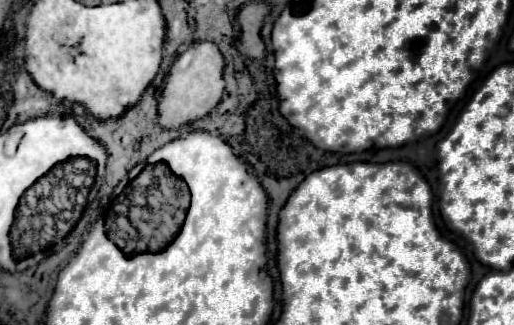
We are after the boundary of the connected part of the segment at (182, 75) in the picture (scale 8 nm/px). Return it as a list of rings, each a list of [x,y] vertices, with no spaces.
[[[201,41],[189,45],[171,65],[163,95],[159,101],[159,125],[163,129],[179,129],[197,119],[209,115],[209,111],[221,101],[223,95],[223,57],[215,43]]]

